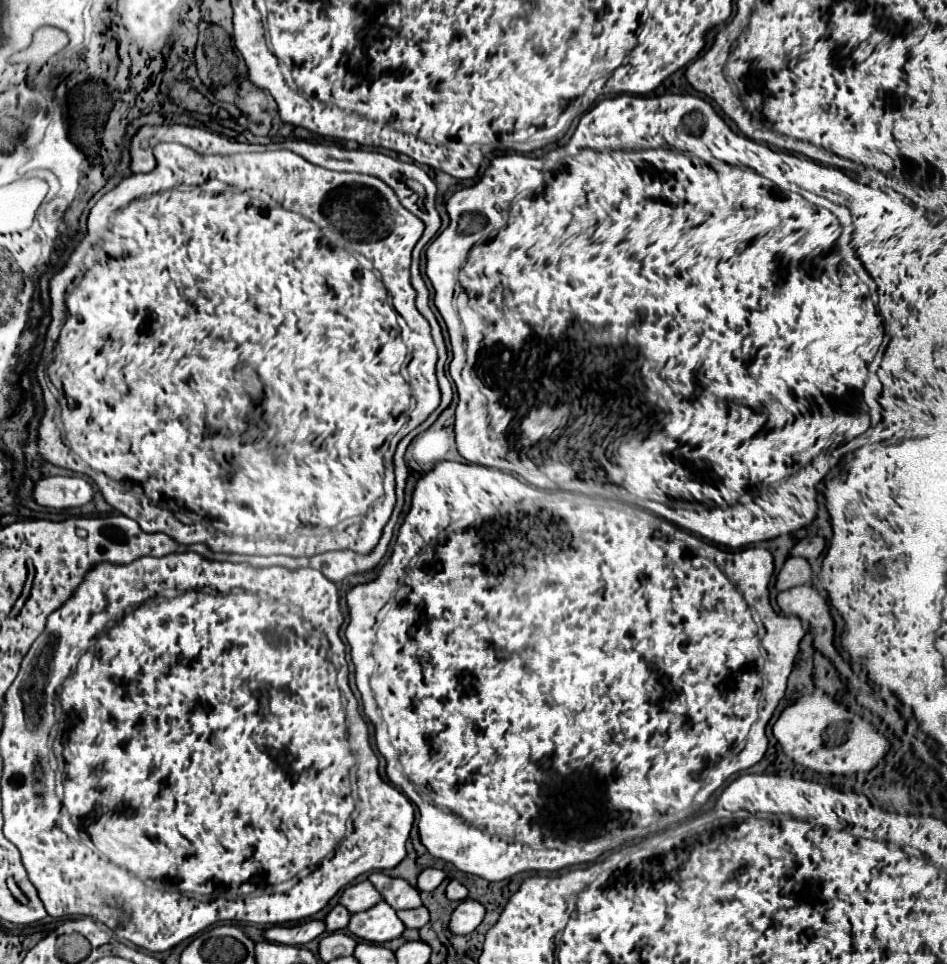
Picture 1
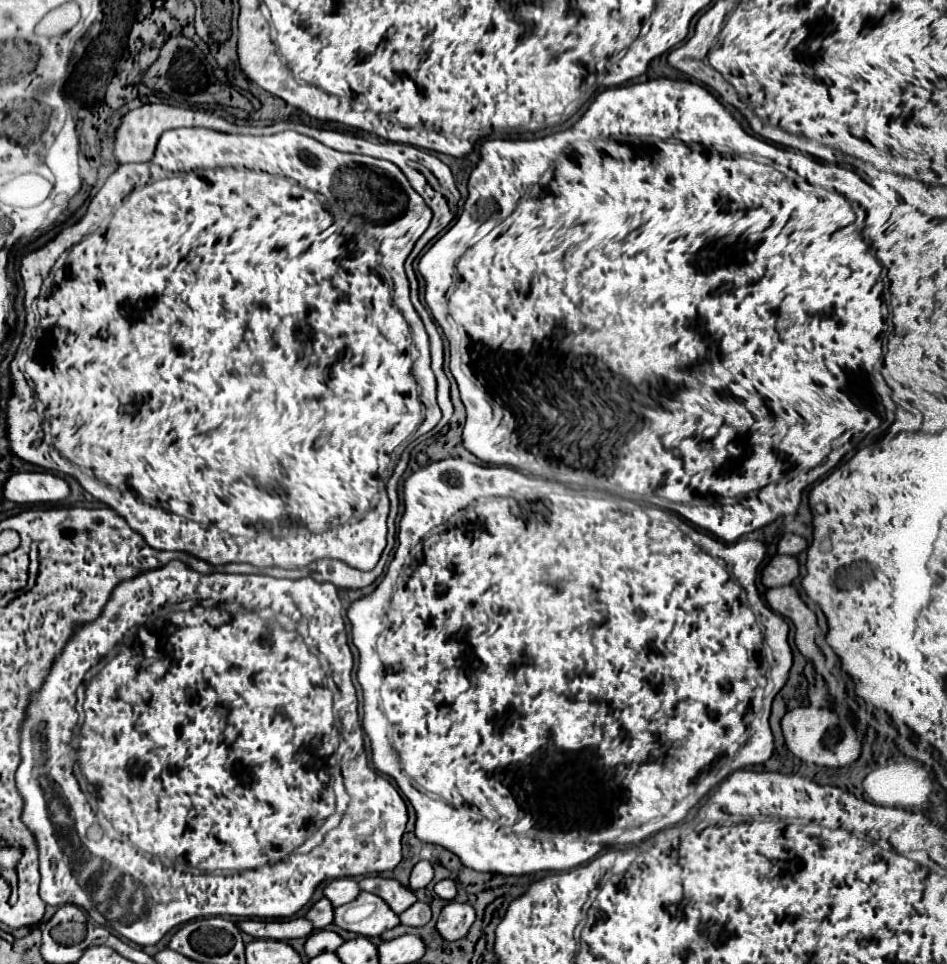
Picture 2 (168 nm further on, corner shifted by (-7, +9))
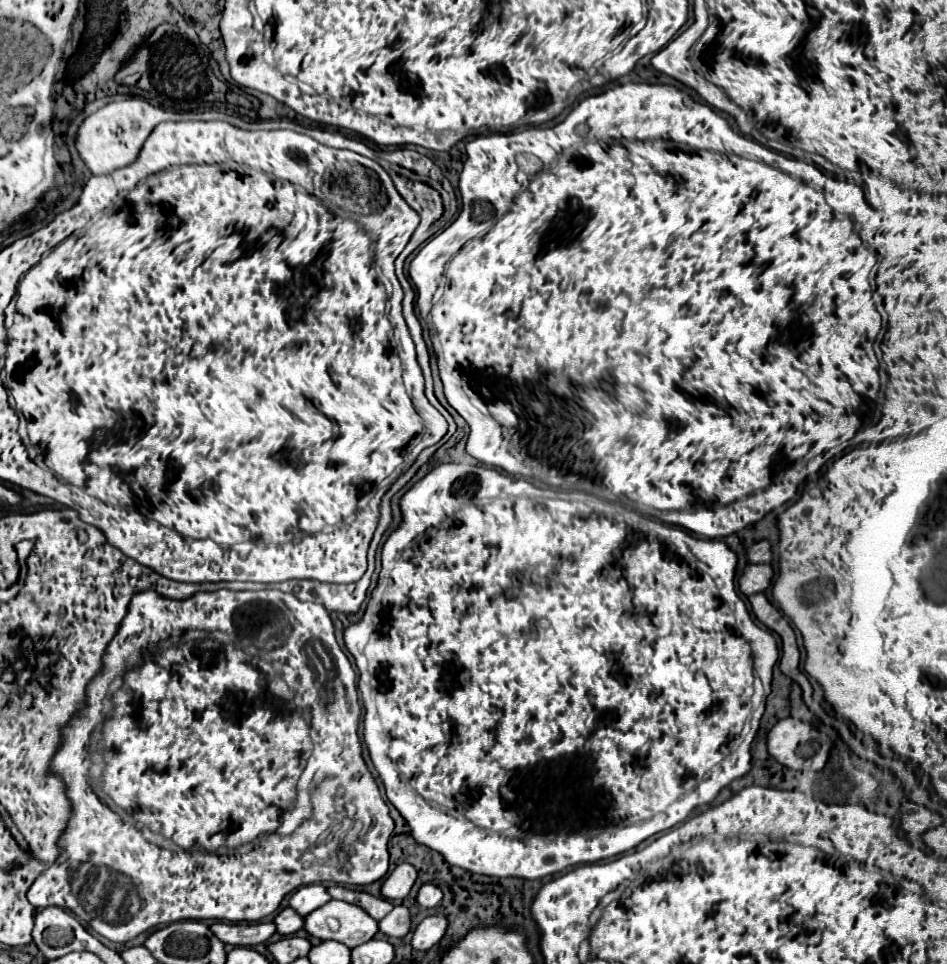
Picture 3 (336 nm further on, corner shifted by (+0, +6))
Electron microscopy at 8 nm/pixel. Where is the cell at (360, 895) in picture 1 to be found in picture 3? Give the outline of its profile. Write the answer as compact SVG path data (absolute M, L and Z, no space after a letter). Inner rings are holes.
M308 884L302 886L292 898L290 898L290 906L298 912L298 914L310 914L316 908L328 904L332 898L328 894L328 890L322 884Z

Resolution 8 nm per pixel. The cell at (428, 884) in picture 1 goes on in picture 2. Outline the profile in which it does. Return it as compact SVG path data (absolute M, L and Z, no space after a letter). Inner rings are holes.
M421 859L421 861L415 863L415 867L411 869L411 875L409 875L409 889L411 889L411 891L417 891L417 889L425 887L431 879L433 879L433 867L431 867L429 861Z

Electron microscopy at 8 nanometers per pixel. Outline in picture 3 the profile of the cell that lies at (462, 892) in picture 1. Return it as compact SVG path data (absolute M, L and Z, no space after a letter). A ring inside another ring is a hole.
M424 884L424 886L420 888L416 900L418 900L418 904L424 906L424 908L434 908L434 906L438 906L440 900L442 900L442 890L440 890L438 886L434 886L434 884Z

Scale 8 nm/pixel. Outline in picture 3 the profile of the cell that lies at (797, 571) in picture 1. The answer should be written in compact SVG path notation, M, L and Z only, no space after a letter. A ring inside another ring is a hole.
M748 564L740 576L740 590L746 596L764 592L766 588L772 586L774 580L774 568L770 564Z

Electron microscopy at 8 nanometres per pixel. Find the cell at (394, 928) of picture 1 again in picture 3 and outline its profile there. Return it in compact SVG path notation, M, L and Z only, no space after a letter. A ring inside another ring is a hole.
M332 900L328 906L306 916L304 930L320 940L338 940L354 948L374 938L378 932L378 920L368 916L360 906Z

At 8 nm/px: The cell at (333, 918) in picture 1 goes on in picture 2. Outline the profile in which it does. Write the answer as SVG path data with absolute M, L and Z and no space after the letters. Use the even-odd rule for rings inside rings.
M319 899L317 903L313 903L309 907L309 911L305 913L305 919L311 919L313 929L323 929L327 925L331 925L333 921L333 907L327 899Z

